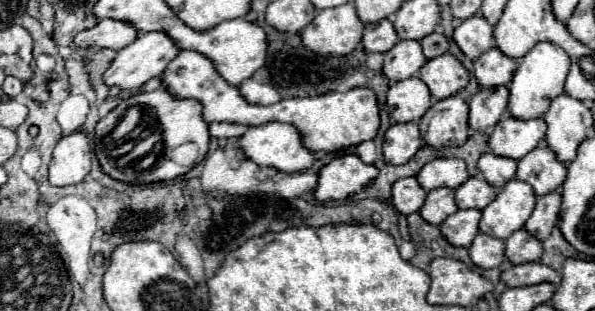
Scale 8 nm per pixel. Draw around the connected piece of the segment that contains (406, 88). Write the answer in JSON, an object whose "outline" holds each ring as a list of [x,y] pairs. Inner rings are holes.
{"outline":[[[410,77],[392,83],[386,105],[396,121],[420,121],[422,115],[432,107],[432,95],[420,77]]]}

